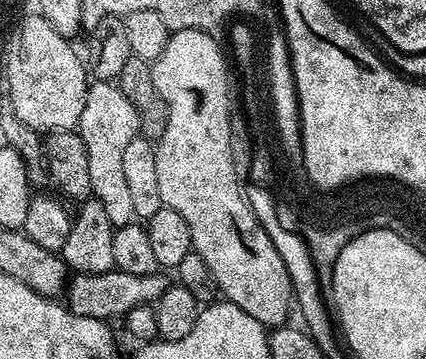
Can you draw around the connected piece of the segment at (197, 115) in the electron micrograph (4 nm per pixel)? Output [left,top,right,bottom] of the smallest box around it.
[151,29,293,327]

